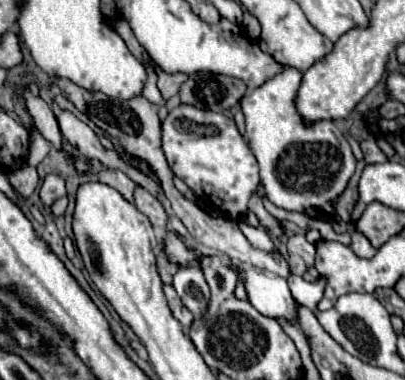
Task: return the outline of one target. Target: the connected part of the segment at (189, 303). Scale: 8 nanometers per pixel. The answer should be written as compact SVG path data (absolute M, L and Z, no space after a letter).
M199 265L179 269L173 277L173 287L175 287L177 295L181 297L183 305L195 317L201 317L205 313L209 299L211 299L211 291L209 291L209 285L207 285L205 275Z

